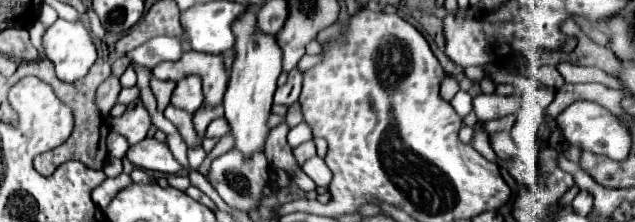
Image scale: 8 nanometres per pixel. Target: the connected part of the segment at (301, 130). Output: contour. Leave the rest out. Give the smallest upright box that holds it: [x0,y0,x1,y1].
[288,122,312,148]

